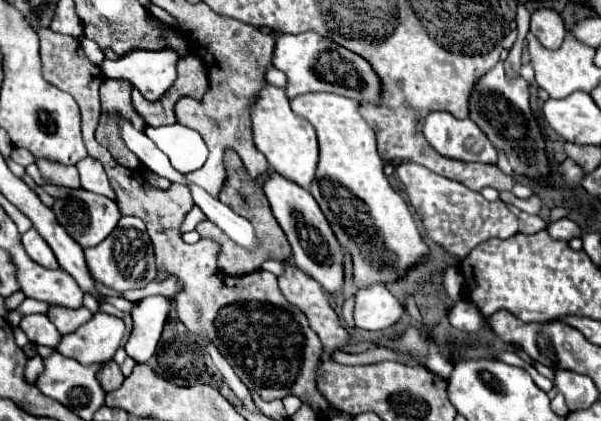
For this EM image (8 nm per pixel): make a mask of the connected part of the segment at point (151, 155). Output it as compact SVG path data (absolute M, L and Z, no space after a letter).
M126 119L120 121L120 129L122 129L122 139L124 143L128 145L128 149L142 161L144 167L152 169L154 173L170 179L170 181L184 181L182 173L178 173L168 157L142 133L142 131L136 131Z

